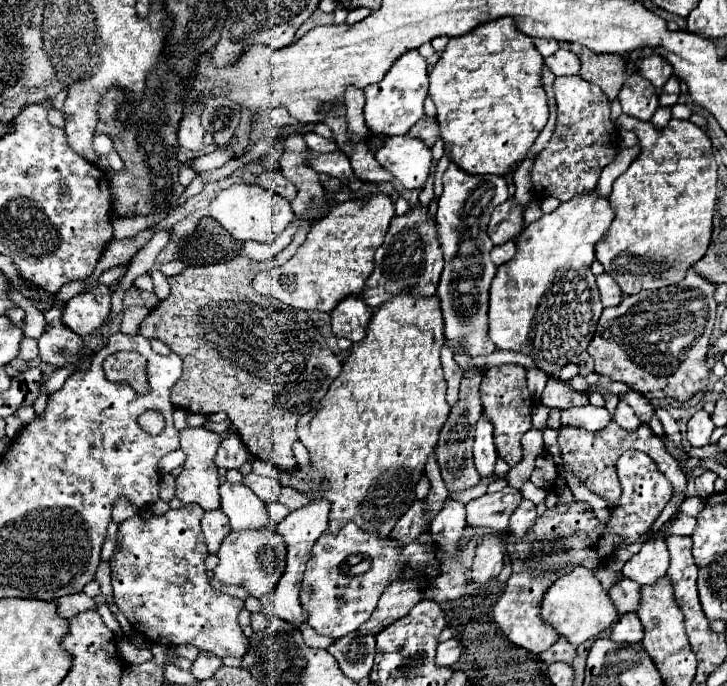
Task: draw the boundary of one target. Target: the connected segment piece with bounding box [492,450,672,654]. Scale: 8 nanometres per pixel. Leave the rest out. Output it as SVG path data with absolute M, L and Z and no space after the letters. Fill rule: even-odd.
M628 450L618 458L616 470L622 486L622 496L610 512L608 522L600 522L594 510L588 508L588 504L578 502L570 508L546 510L534 520L534 526L530 526L530 534L526 534L526 538L506 538L506 550L512 562L512 576L508 578L506 590L494 604L492 612L496 624L512 644L532 654L542 654L544 650L554 646L558 640L558 632L542 622L540 614L540 604L546 590L550 588L550 582L562 578L576 566L596 570L610 556L616 556L624 542L634 544L638 540L646 540L652 524L668 504L672 486L648 454ZM532 566L538 568L534 570Z

